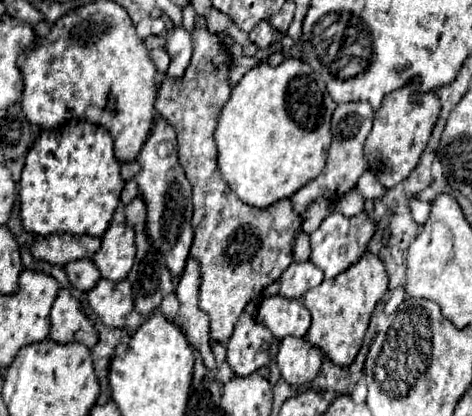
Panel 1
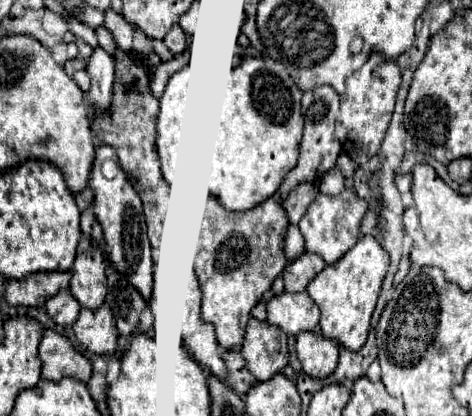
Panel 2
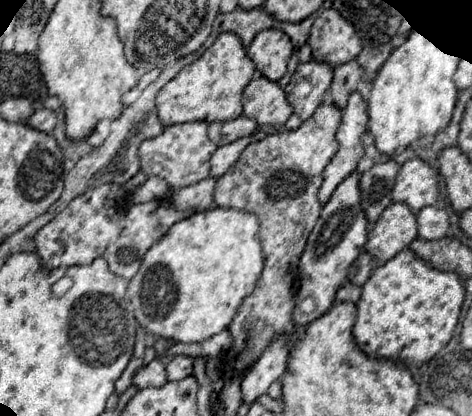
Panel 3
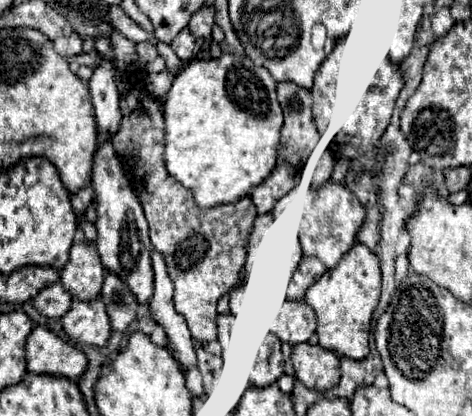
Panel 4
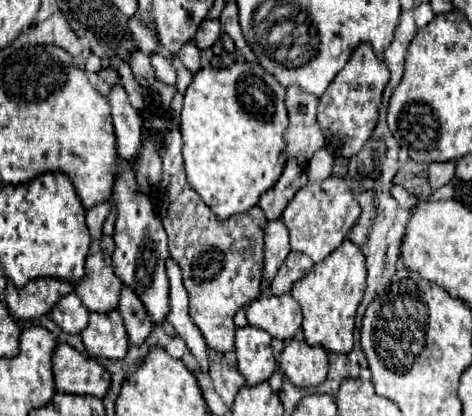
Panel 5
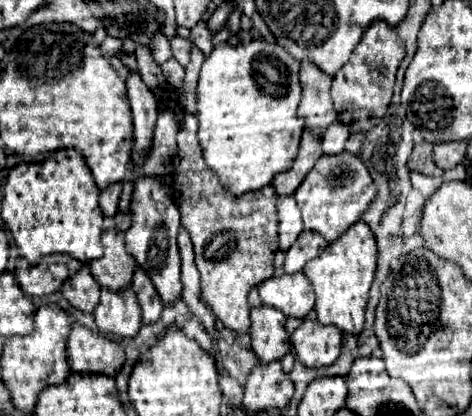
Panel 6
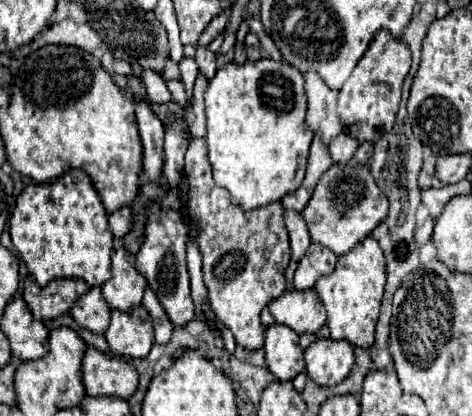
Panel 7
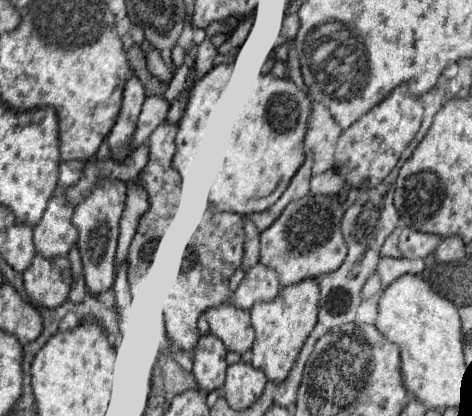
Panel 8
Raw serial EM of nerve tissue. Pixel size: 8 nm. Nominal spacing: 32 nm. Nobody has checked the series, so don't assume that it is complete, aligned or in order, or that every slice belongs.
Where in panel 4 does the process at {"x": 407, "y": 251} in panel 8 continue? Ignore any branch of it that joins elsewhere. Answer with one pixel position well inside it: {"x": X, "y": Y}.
{"x": 456, "y": 179}

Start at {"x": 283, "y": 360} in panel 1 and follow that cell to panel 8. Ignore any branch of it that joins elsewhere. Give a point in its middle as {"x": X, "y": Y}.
{"x": 244, "y": 386}

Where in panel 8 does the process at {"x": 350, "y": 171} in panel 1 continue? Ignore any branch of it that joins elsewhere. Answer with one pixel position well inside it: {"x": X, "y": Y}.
{"x": 324, "y": 133}

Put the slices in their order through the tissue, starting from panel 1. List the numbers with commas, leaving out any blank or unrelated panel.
1, 2, 3, 4, 5, 6, 7, 8

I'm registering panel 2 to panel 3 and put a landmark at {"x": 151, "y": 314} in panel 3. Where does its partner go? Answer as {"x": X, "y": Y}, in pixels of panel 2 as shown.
{"x": 267, "y": 73}

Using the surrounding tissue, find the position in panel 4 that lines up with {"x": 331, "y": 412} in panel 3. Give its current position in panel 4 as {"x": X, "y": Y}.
{"x": 22, "y": 86}

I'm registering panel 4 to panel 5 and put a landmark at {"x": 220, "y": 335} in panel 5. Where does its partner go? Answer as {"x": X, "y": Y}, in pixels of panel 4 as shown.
{"x": 204, "y": 325}

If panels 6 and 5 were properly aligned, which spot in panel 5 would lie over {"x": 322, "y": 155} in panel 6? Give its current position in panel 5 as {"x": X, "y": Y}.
{"x": 309, "y": 177}

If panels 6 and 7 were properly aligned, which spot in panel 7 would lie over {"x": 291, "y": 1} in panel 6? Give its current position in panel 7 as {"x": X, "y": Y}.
{"x": 294, "y": 17}

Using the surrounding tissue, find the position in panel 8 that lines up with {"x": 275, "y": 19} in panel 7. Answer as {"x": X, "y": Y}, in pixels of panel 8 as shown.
{"x": 307, "y": 42}

